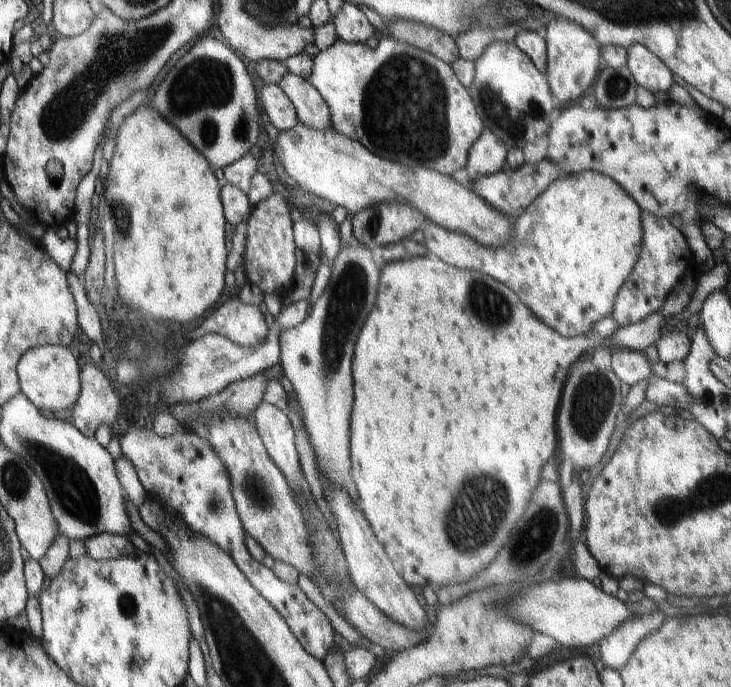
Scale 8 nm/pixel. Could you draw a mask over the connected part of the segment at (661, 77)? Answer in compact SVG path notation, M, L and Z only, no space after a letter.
M633 44L627 50L627 67L634 80L650 92L668 93L674 82L674 73L649 48Z

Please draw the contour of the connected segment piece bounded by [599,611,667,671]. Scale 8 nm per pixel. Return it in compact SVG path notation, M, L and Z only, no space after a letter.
M661 611L636 615L636 618L624 622L618 630L603 638L599 645L604 666L619 671L628 662L640 640L656 632L664 624L666 617Z

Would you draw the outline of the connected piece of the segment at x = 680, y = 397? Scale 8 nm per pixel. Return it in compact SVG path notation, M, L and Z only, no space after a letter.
M657 376L650 380L650 384L646 388L645 399L659 406L672 406L675 409L685 410L688 410L690 402L692 402L692 396L688 394L688 390L682 384L673 383Z

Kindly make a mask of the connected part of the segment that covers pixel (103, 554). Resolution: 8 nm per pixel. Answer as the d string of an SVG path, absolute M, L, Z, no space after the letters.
M112 533L90 536L90 538L84 540L84 544L86 555L97 561L122 558L122 556L134 556L138 552L129 537Z

